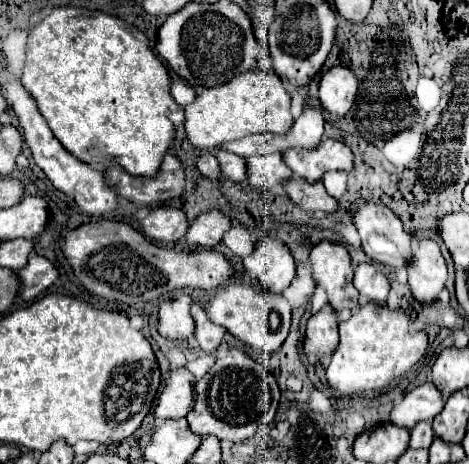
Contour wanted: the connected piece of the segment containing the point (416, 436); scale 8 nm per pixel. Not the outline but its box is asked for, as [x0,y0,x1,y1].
[411,422,433,448]

